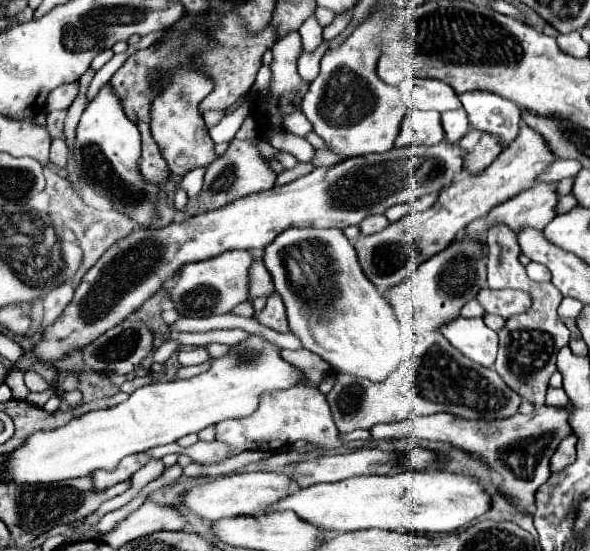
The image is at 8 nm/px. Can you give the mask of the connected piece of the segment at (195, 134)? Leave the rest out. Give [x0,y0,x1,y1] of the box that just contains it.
[152,69,218,177]

